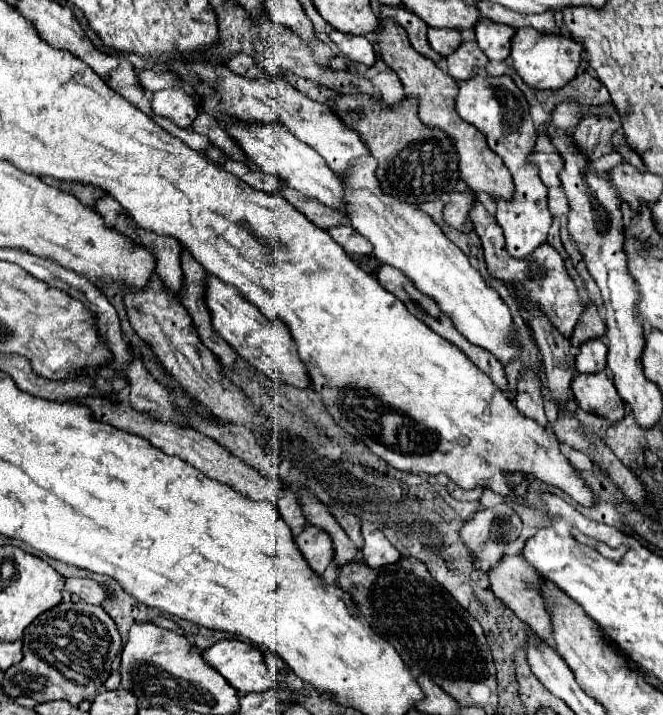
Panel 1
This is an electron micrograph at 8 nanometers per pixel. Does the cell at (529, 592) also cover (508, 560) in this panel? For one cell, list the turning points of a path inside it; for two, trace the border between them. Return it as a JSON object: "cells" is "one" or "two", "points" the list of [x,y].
{"cells":"one","points":[[527,594],[510,586]]}

